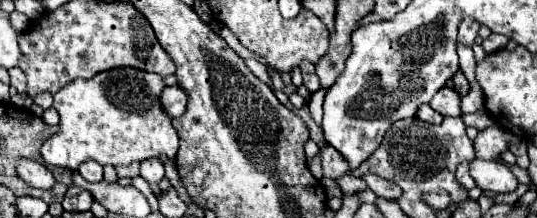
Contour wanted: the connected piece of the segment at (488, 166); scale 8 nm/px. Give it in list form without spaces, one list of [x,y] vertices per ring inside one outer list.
[[[474,159],[474,163],[470,163],[470,175],[476,181],[476,187],[484,191],[510,193],[518,187],[518,179],[514,177],[514,173],[498,161]]]

